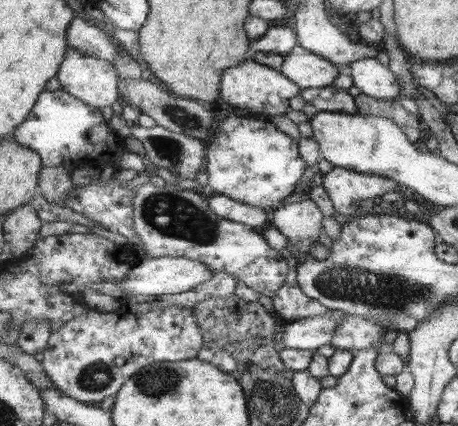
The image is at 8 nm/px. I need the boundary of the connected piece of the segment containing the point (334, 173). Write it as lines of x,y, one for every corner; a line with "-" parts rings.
334,167
322,177
323,186
343,216
351,215
364,199
379,199
383,193
401,189
398,181

